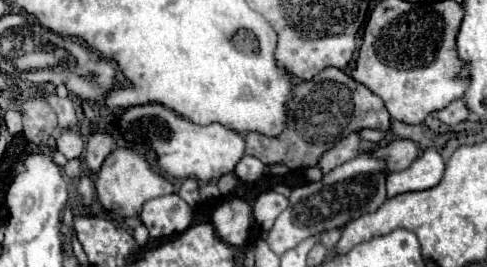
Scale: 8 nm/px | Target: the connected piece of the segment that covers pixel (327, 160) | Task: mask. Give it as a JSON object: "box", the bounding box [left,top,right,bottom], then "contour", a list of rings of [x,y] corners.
{"box":[317,132,361,174],"contour":[[[351,132],[349,136],[345,136],[343,140],[339,140],[339,144],[335,144],[335,148],[327,150],[327,152],[321,156],[317,168],[319,168],[323,174],[331,172],[335,166],[339,166],[339,164],[355,158],[355,156],[359,154],[359,144],[361,144],[359,134],[357,134],[357,132]]]}

